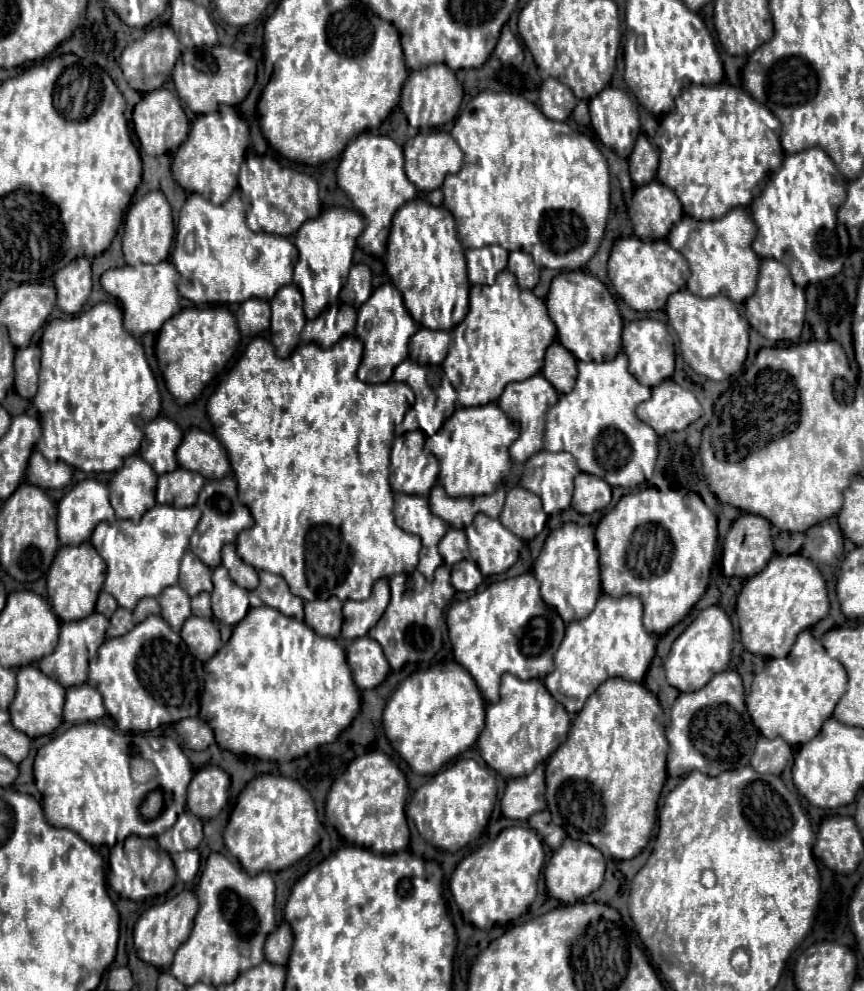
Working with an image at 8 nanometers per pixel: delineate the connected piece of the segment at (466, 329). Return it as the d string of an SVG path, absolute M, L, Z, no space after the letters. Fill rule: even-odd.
M501 271L497 275L495 285L473 285L469 297L469 313L467 317L452 331L452 343L442 363L442 369L453 389L457 393L457 403L461 407L487 405L501 397L501 391L511 381L523 381L537 375L543 367L545 349L555 341L555 323L547 315L545 301L535 297L529 289L521 289L515 281L515 275L509 271Z

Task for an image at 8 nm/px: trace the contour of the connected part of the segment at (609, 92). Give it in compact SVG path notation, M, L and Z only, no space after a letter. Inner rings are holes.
M605 87L601 95L589 101L591 125L599 141L617 155L629 157L639 135L639 111L633 99L615 87Z

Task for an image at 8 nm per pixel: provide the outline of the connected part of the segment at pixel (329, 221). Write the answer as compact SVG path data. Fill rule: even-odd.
M329 207L317 219L303 223L301 229L295 233L293 243L299 255L295 265L295 285L299 287L305 301L304 313L308 320L315 319L327 308L329 301L333 303L337 299L337 294L339 295L341 287L345 285L345 275L351 269L355 243L363 227L363 219L355 211L343 207Z

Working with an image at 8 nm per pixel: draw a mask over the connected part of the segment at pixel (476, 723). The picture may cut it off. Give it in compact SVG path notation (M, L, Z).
M455 661L409 675L383 711L383 727L391 747L419 775L435 775L451 759L467 751L485 727L485 699L465 667Z

